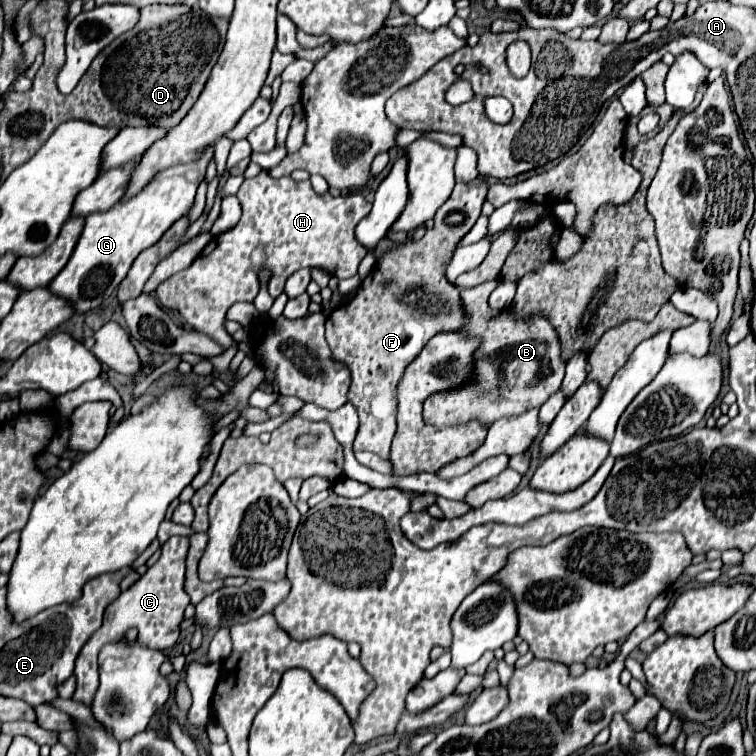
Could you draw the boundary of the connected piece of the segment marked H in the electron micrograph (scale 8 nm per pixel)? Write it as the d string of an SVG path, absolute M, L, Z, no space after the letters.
M263 170L255 178L249 178L241 184L237 198L243 206L243 216L231 230L213 236L211 242L205 246L205 250L195 258L195 262L161 282L155 290L157 302L163 308L179 310L181 316L189 326L193 326L197 332L211 336L219 346L228 349L238 345L231 335L223 328L223 320L226 320L226 313L229 306L235 302L253 302L259 292L259 272L269 270L271 278L267 284L267 290L273 298L277 298L283 292L285 280L299 268L313 266L329 272L331 276L337 276L339 280L351 278L357 274L359 262L365 258L367 250L355 240L355 226L361 218L365 218L371 212L371 204L359 194L347 194L347 196L331 196L331 194L315 194L311 188L311 182L295 182L289 176L283 178L269 178L269 174Z

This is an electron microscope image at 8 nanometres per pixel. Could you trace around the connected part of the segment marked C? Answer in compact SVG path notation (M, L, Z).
M171 536L161 546L161 558L125 592L119 594L117 600L113 600L103 618L103 626L89 638L89 642L83 646L83 650L77 656L75 662L75 678L77 688L73 694L73 700L83 702L85 706L91 706L93 694L99 686L99 662L97 656L101 652L101 646L111 642L121 642L125 632L129 628L139 628L137 644L145 648L157 648L167 650L171 648L179 638L179 626L183 622L183 612L187 608L189 594L185 592L185 556L187 556L189 540L185 536Z

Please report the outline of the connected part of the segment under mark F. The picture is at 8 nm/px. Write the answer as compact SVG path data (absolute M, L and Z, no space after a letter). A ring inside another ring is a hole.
M457 182L449 200L437 210L435 226L417 242L405 242L389 250L379 258L373 272L361 282L357 296L351 302L337 306L327 316L327 342L333 352L333 360L343 362L351 370L349 386L349 404L357 408L359 414L359 432L353 442L353 452L367 450L379 456L389 456L391 440L395 436L395 416L397 416L397 396L395 386L401 380L405 366L423 350L429 338L439 332L451 332L461 324L461 306L457 288L445 278L445 264L449 262L457 242L473 228L481 214L481 206L487 196L487 184L465 184ZM385 280L391 280L393 286L383 286Z

